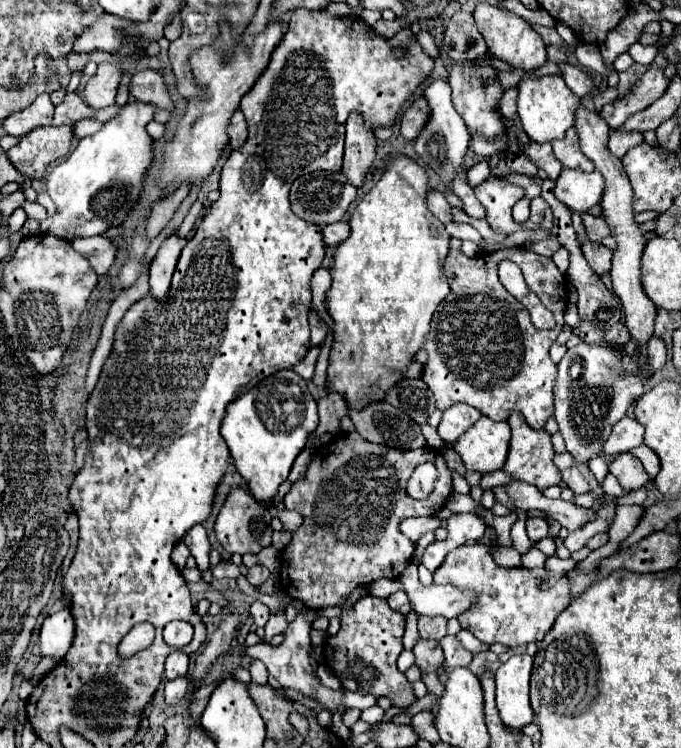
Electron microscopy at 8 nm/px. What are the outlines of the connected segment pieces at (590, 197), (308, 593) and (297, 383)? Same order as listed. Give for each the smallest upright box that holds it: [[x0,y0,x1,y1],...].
[[555,169,605,213],[279,431,453,609],[221,371,319,501]]

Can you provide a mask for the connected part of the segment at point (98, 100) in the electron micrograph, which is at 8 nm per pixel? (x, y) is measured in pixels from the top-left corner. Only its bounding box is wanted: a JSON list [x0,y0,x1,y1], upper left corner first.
[85,63,123,109]

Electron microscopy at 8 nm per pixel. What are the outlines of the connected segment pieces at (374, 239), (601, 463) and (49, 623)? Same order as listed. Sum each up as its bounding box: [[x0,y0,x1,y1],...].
[[325,155,449,409],[589,453,617,483],[39,607,75,659]]

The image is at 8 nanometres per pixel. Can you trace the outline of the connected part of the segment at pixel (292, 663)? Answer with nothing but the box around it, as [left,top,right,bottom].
[247,613,343,711]

